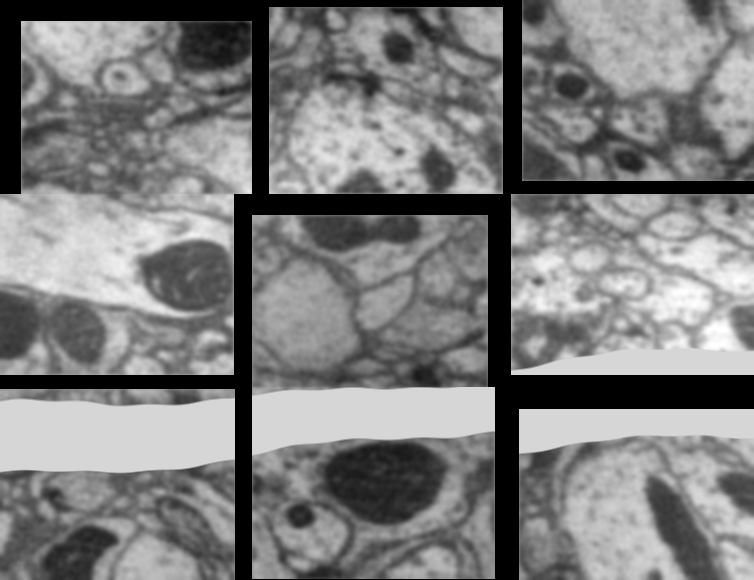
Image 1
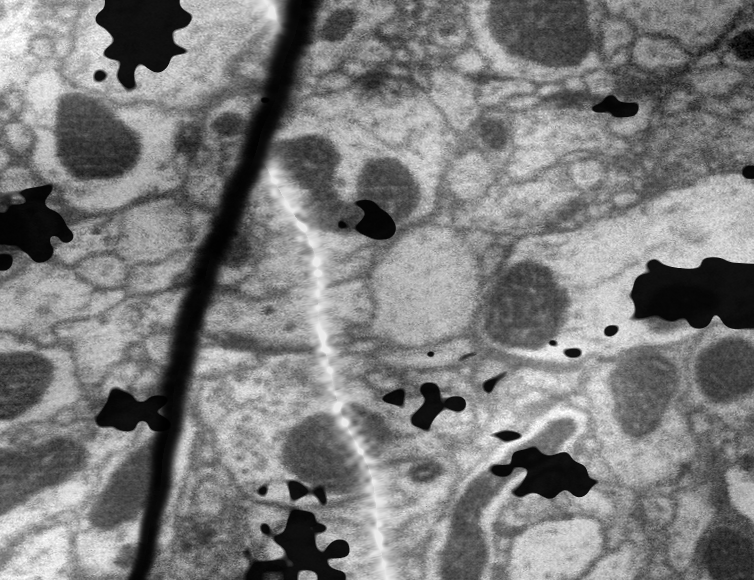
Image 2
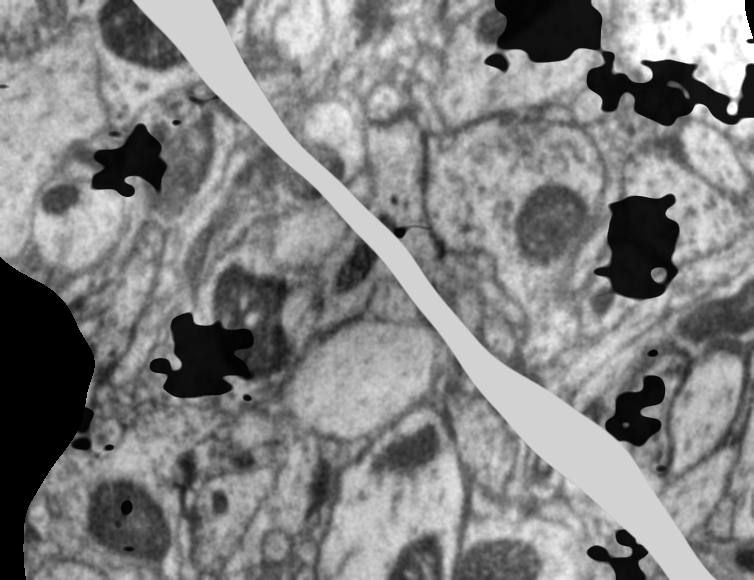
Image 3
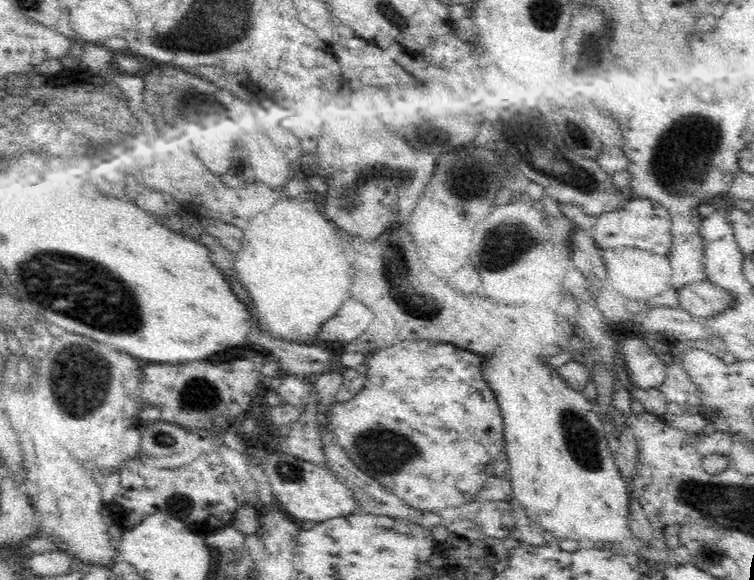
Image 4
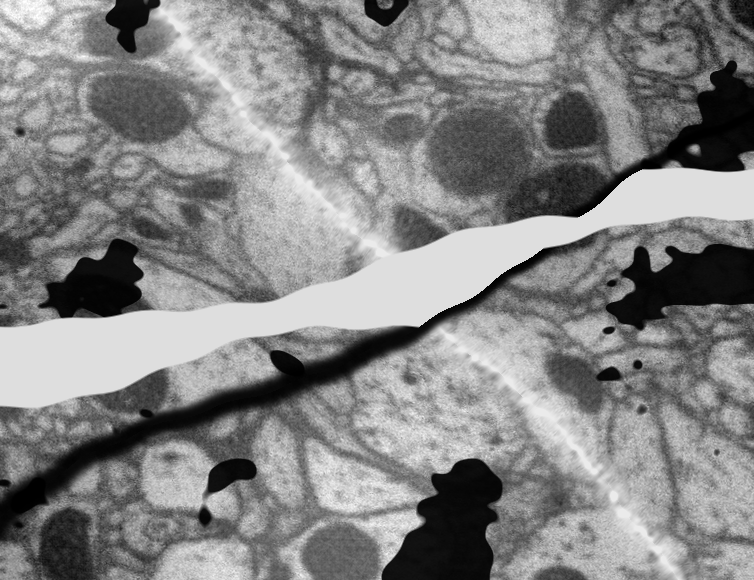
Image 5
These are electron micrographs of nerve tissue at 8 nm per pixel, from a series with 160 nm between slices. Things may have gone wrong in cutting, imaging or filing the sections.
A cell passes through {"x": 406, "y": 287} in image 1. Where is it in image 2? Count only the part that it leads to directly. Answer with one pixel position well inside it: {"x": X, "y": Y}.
{"x": 350, "y": 300}

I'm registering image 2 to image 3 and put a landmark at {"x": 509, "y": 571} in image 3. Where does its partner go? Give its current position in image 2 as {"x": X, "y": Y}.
{"x": 643, "y": 410}

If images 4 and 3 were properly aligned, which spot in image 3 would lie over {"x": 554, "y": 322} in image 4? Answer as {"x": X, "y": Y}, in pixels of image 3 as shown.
{"x": 378, "y": 93}

